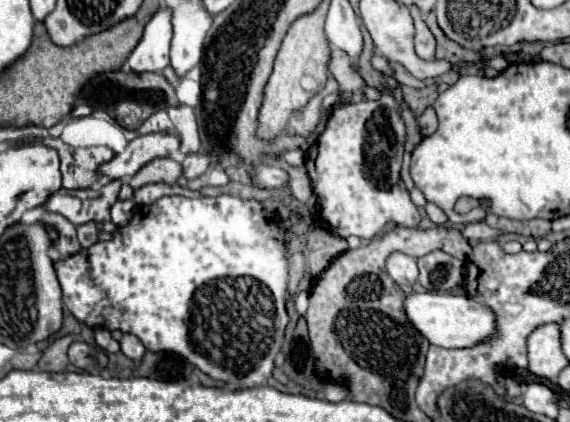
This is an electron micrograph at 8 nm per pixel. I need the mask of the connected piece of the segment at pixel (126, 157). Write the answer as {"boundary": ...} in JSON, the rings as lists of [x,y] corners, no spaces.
{"boundary":[[[149,133],[135,137],[123,153],[99,167],[99,175],[107,175],[109,179],[129,179],[149,161],[157,157],[169,157],[179,147],[181,139],[177,133]]]}

